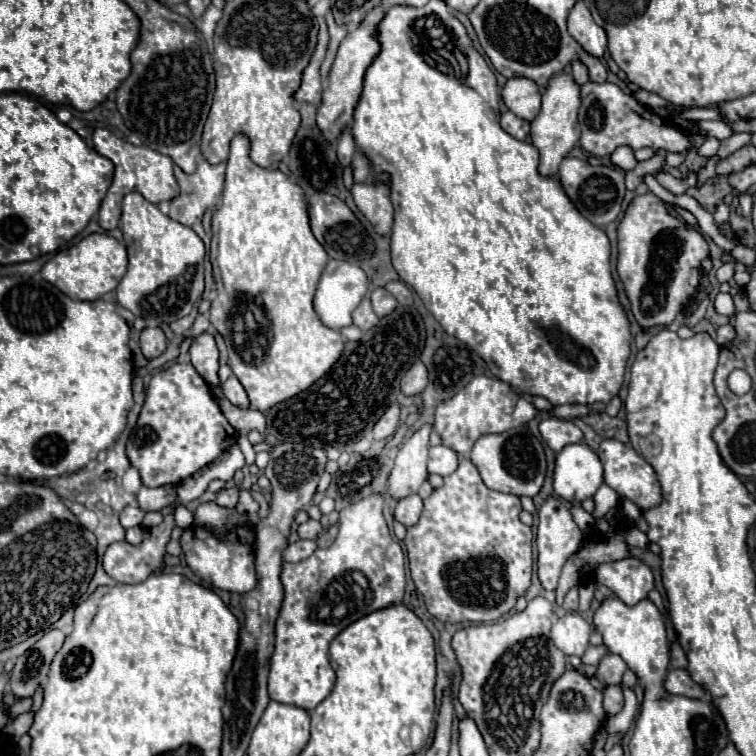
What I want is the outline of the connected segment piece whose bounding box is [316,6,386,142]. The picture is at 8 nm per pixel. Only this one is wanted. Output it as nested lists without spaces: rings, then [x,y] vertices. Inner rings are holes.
[[[384,6],[372,8],[364,16],[364,20],[348,32],[348,36],[342,40],[342,44],[338,48],[338,56],[336,56],[332,72],[330,72],[330,84],[322,94],[322,106],[320,106],[318,116],[316,116],[316,122],[318,122],[320,130],[326,134],[326,138],[330,138],[330,142],[336,142],[342,128],[352,124],[354,108],[356,108],[356,104],[360,100],[360,94],[362,94],[364,74],[366,74],[368,66],[372,64],[372,60],[380,54],[380,42],[376,38],[376,34],[378,34],[376,28],[378,28],[380,20],[384,18],[384,14],[386,14]]]

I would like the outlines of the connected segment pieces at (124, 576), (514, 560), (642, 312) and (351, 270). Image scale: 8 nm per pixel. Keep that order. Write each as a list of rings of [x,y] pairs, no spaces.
[[[166,516],[160,526],[150,528],[144,534],[140,546],[128,542],[116,542],[104,554],[104,570],[118,582],[138,584],[144,582],[154,570],[162,566],[166,544],[174,528],[174,516]]]
[[[460,456],[460,466],[458,466],[458,470],[456,470],[454,474],[450,474],[450,476],[444,478],[444,486],[442,486],[442,488],[436,488],[436,490],[432,492],[432,496],[424,500],[424,510],[422,510],[420,520],[418,520],[412,528],[406,528],[404,546],[406,546],[406,550],[408,550],[410,574],[412,574],[412,580],[414,580],[414,584],[416,584],[416,590],[424,596],[426,610],[428,610],[434,618],[438,618],[440,622],[450,622],[450,624],[456,624],[456,622],[494,622],[494,620],[506,616],[506,614],[514,608],[516,600],[526,594],[526,590],[530,588],[530,576],[532,576],[532,538],[534,538],[534,536],[532,536],[530,526],[526,526],[526,524],[520,522],[520,518],[518,518],[520,510],[522,510],[522,506],[520,506],[520,498],[518,498],[518,496],[490,490],[490,488],[482,482],[478,470],[474,470],[474,464],[472,464],[468,458],[464,458],[464,456]]]
[[[652,192],[636,196],[618,224],[618,276],[624,282],[634,318],[640,322],[642,328],[670,324],[678,312],[690,306],[692,296],[698,292],[702,278],[700,264],[702,260],[710,258],[710,242],[702,236],[698,228],[694,226],[686,228],[686,226],[688,224],[682,218],[670,214],[666,202]]]
[[[330,260],[324,268],[324,274],[318,282],[316,296],[314,296],[314,312],[318,314],[320,322],[332,330],[342,330],[346,326],[352,326],[352,312],[368,292],[368,278],[364,270],[350,262],[338,262]]]

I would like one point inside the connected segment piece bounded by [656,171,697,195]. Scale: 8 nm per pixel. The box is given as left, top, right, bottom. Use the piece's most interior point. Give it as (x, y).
(676, 186)

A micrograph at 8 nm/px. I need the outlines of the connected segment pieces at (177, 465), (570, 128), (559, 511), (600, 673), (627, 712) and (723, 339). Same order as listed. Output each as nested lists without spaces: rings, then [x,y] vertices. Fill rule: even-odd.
[[[176,362],[152,376],[146,390],[146,402],[136,428],[128,438],[126,452],[130,464],[138,468],[144,486],[164,486],[180,484],[214,462],[232,444],[236,444],[236,430],[216,404],[210,386],[192,364]]]
[[[558,72],[550,78],[546,92],[542,96],[542,110],[538,118],[532,122],[532,144],[540,152],[540,174],[556,176],[562,158],[576,146],[580,140],[580,126],[578,126],[578,108],[580,108],[580,86],[576,84],[570,72]]]
[[[548,496],[544,504],[538,508],[538,532],[536,532],[536,548],[538,548],[538,578],[544,590],[556,590],[560,570],[564,562],[582,548],[582,530],[572,520],[570,508],[562,498]]]
[[[604,654],[596,670],[596,680],[602,686],[620,684],[624,672],[626,672],[626,662],[622,658],[618,658],[616,654]]]
[[[624,688],[624,698],[626,698],[626,704],[624,704],[622,712],[618,712],[618,714],[614,714],[612,718],[606,720],[604,730],[606,730],[608,734],[622,734],[622,736],[624,736],[624,734],[628,732],[632,720],[634,720],[634,714],[636,714],[636,708],[638,708],[638,700],[636,700],[634,690]]]
[[[724,324],[724,326],[720,326],[718,328],[718,332],[716,332],[716,340],[718,340],[718,344],[720,346],[728,346],[730,342],[732,342],[732,338],[734,338],[734,326],[730,326],[730,324]]]

